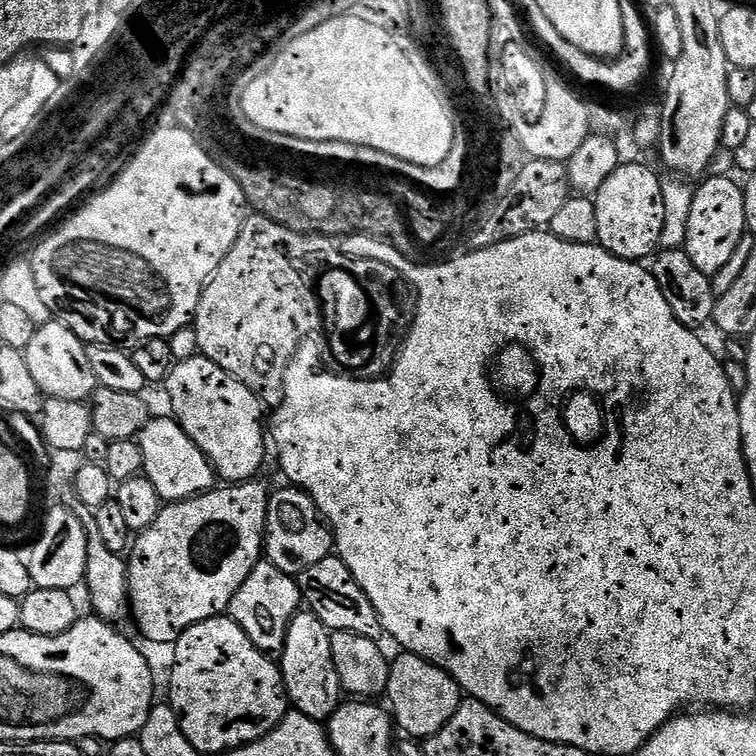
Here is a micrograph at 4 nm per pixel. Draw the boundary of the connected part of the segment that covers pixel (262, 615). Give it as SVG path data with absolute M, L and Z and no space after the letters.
M264 558L254 566L254 570L250 570L250 578L242 582L238 594L234 594L227 615L244 631L246 638L250 638L254 646L258 646L258 650L279 654L284 651L290 622L301 608L302 597L297 577L278 570L278 566Z

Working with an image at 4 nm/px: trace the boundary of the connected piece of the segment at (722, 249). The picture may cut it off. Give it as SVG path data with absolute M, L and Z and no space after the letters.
M728 174L709 175L695 185L692 194L690 222L686 226L683 249L690 262L694 262L694 266L698 266L702 274L710 277L718 274L722 266L726 266L726 262L734 255L734 250L738 250L738 242L742 242L746 235L744 190L739 183L736 185L732 178Z

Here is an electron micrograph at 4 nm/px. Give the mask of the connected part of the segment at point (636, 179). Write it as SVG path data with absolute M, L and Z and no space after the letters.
M621 163L614 174L602 182L600 189L594 193L594 199L598 210L596 238L600 247L618 258L637 262L647 261L660 248L662 226L666 222L666 206L662 180L656 177L654 169L644 164Z

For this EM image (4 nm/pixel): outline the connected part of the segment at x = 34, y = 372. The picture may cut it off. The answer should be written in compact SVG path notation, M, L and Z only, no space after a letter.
M53 318L47 324L39 325L34 338L30 338L30 346L26 346L22 351L26 366L45 397L87 401L96 395L98 385L94 366L90 366L88 349L84 341L79 340L59 320Z

